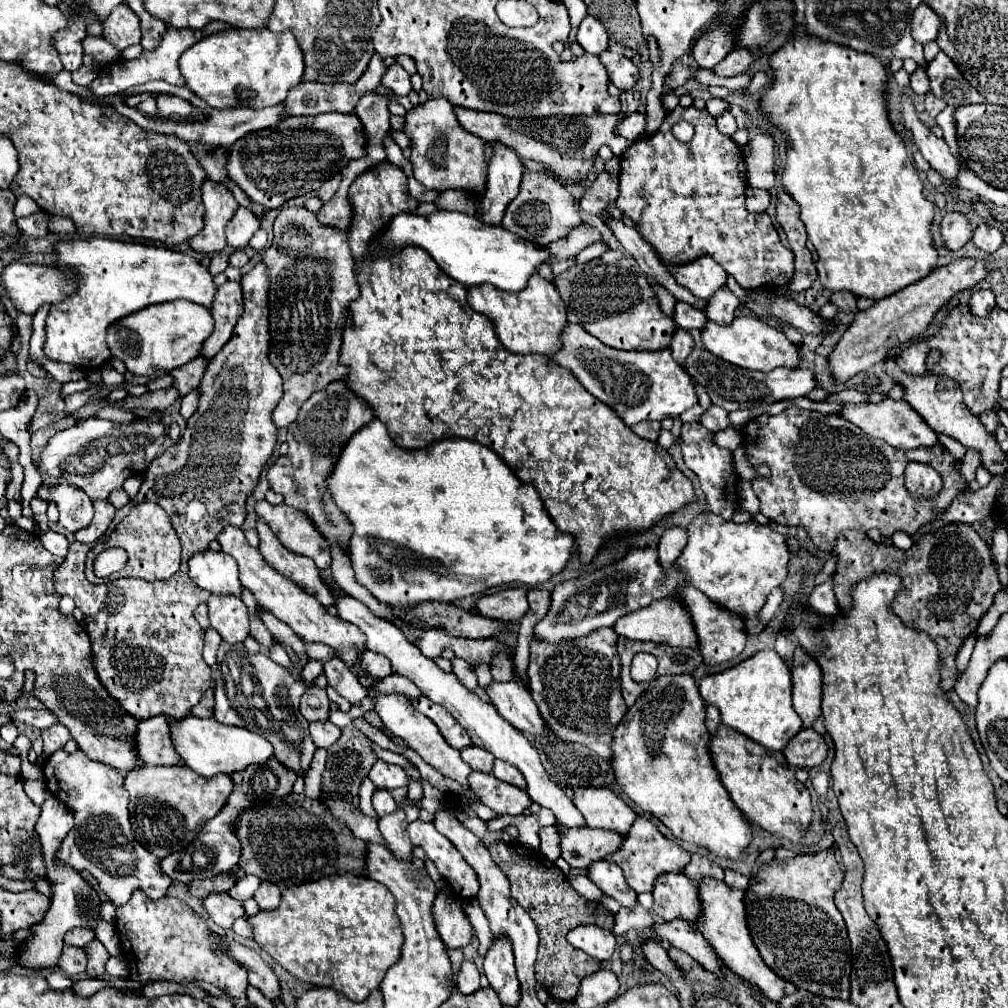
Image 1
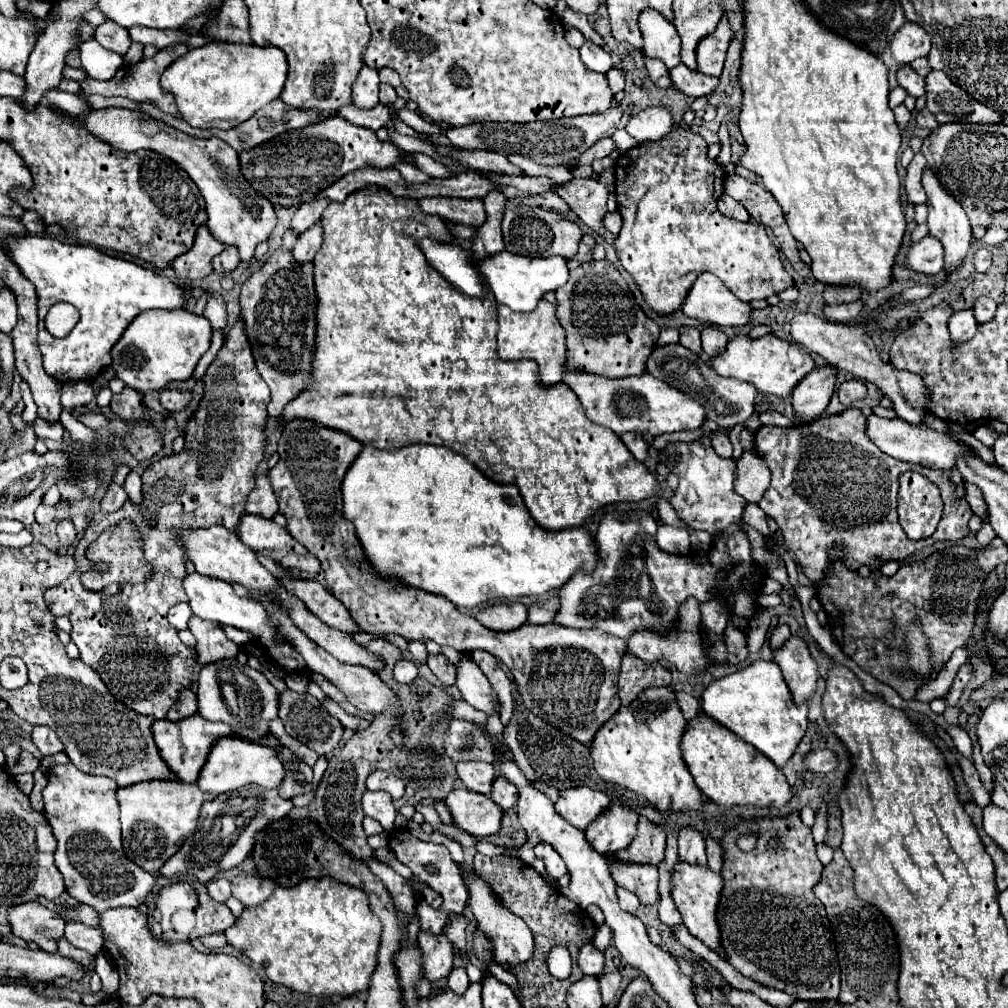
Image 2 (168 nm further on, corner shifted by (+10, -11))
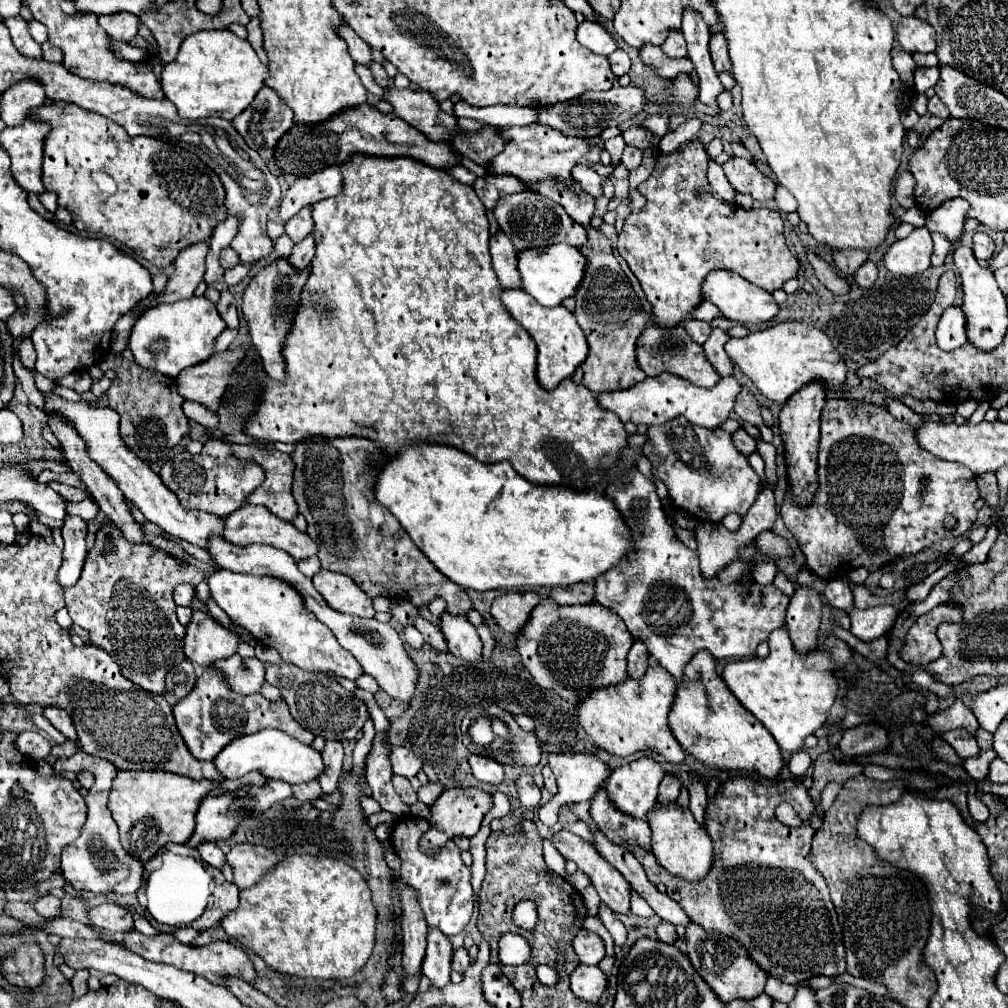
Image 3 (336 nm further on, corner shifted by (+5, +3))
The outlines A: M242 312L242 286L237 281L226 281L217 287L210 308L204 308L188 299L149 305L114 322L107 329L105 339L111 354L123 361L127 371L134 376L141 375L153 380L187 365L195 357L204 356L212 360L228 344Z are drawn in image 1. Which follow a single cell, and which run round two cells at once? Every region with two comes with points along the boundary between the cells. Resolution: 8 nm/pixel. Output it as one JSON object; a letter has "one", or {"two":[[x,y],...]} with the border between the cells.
{"A":{"two":[[209,308],[214,325],[212,332],[202,345],[201,355]]}}

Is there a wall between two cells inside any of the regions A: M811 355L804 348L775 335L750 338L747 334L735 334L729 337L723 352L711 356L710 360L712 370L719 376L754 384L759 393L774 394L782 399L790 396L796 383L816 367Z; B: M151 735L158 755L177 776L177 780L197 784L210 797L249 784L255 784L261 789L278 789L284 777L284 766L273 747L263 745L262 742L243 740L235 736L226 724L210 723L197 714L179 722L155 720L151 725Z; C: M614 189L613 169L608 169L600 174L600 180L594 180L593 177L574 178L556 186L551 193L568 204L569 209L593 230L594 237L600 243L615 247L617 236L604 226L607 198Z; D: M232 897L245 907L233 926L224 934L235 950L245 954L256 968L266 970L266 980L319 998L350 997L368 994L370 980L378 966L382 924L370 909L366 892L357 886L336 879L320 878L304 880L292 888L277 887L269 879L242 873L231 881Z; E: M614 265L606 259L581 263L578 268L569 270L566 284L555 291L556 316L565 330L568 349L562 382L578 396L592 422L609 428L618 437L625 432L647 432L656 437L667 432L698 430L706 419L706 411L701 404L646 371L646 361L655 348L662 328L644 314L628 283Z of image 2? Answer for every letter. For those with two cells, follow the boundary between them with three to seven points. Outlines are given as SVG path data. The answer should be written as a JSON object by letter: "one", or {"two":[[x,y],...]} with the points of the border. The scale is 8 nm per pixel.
{"A":"one","B":{"two":[[235,736],[223,735],[210,745],[205,759],[198,770],[195,782]]},"C":"one","D":{"two":[[276,886],[263,901],[256,905],[245,907]]},"E":{"two":[[568,362],[575,369],[591,371],[610,377],[635,375],[645,371]]}}

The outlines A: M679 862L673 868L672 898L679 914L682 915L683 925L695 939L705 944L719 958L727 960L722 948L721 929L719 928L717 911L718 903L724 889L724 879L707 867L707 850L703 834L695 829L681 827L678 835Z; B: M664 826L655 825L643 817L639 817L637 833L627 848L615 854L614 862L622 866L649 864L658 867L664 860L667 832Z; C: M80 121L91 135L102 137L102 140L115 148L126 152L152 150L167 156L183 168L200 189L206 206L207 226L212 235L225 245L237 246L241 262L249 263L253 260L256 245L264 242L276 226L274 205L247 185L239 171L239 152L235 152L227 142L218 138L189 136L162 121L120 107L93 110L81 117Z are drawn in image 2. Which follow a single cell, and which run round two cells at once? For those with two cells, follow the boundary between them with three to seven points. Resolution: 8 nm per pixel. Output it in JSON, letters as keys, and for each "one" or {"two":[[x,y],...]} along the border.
{"A":{"two":[[680,861],[693,864],[706,867]]},"B":"one","C":"one"}

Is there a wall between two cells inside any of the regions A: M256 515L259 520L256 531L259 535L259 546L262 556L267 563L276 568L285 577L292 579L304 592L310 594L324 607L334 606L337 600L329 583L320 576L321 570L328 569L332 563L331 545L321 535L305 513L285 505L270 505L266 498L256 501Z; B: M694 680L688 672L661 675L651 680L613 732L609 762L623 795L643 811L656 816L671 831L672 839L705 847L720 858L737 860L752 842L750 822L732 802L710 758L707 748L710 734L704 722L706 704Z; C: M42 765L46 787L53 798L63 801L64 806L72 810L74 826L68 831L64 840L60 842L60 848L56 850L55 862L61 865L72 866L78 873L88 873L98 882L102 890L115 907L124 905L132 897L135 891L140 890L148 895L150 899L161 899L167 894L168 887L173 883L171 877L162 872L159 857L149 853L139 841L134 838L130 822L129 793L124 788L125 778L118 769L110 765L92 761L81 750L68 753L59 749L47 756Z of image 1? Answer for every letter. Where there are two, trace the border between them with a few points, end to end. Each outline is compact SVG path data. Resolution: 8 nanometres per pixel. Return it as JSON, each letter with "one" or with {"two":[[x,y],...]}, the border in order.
{"A":{"two":[[259,520],[261,519],[288,549],[300,555],[308,556],[321,569]]},"B":"one","C":"one"}

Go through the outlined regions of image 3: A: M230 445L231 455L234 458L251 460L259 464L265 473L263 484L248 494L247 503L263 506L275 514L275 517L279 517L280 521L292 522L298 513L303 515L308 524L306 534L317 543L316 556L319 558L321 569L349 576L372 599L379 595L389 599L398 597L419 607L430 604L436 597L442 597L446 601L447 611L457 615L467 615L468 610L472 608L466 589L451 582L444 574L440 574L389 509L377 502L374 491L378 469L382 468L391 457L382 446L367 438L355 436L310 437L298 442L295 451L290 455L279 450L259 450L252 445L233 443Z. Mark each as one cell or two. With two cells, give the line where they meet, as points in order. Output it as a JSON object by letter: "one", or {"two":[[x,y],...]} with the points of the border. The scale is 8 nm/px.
{"A":{"two":[[290,454],[294,465],[291,491],[298,512]]}}

